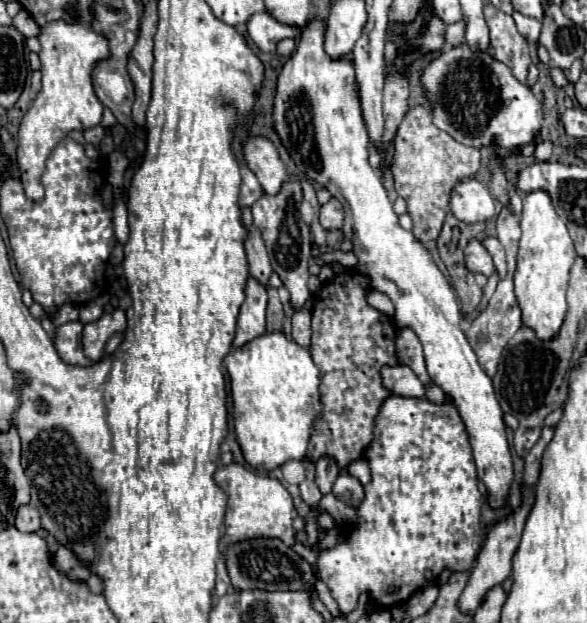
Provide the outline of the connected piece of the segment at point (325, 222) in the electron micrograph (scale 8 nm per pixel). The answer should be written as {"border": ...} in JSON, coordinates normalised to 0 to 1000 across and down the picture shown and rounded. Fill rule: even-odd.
{"border":[[[564,318],[554,331],[547,331],[547,363],[554,369],[571,369],[571,366],[581,366],[584,363],[584,327],[574,321],[574,318]]]}

